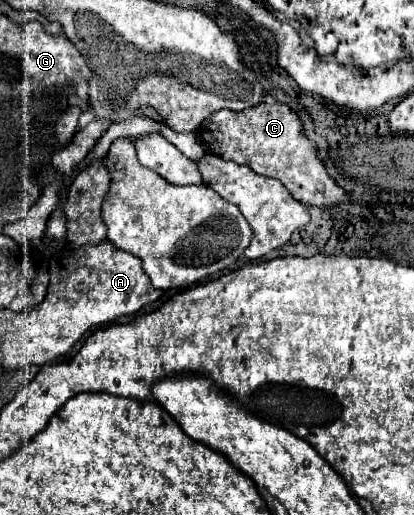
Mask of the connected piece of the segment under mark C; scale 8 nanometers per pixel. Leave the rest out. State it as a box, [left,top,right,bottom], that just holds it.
[197,104,345,206]

